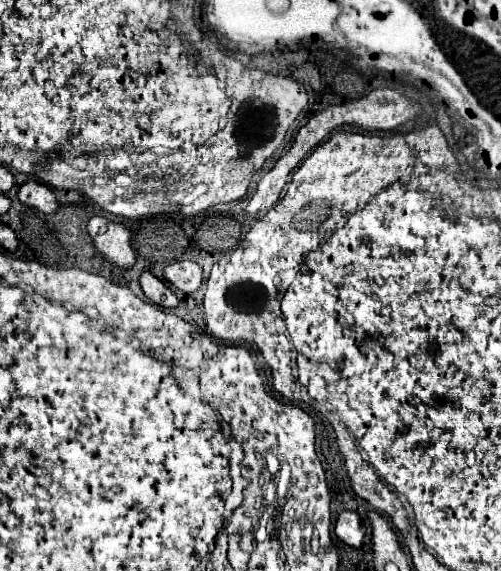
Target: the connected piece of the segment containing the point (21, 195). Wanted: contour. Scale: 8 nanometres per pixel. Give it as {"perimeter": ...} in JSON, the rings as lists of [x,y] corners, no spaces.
{"perimeter":[[[28,181],[20,187],[18,191],[18,199],[26,205],[26,207],[32,207],[32,209],[38,209],[46,215],[52,215],[60,209],[54,193],[48,189],[48,185],[40,183],[40,181]]]}

